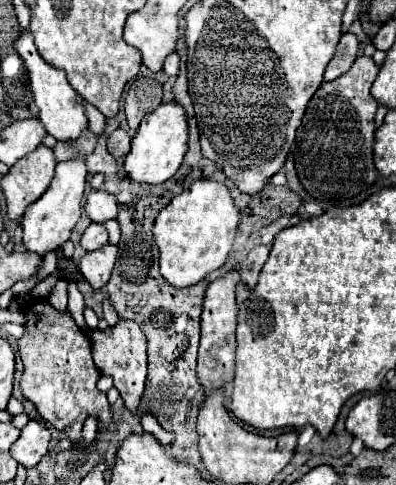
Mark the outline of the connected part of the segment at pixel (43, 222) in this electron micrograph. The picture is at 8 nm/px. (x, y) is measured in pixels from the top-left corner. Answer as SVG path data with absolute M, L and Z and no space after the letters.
M71 159L65 163L57 163L55 177L49 189L35 203L31 203L21 217L23 245L27 247L27 251L35 251L41 259L47 253L59 251L63 247L63 243L69 239L75 223L81 217L81 199L87 181L87 169L83 161L85 159Z

